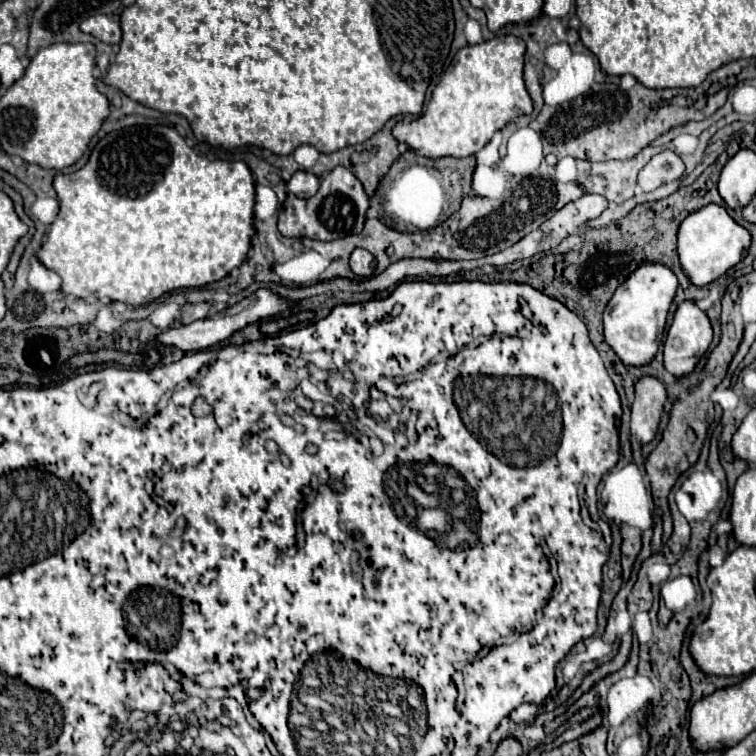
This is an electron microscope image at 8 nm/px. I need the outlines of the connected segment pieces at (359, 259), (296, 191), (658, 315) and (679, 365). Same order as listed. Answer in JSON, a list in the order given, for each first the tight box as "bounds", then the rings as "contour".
[{"bounds":[350,249,376,277],"contour":[[[354,249],[352,257],[350,257],[350,269],[358,275],[358,277],[372,277],[376,271],[376,261],[374,255],[366,249]]]},{"bounds":[288,171,320,197],"contour":[[[296,171],[288,181],[288,191],[296,197],[312,197],[318,191],[320,179],[310,171]]]},{"bounds":[604,265,678,365],"contour":[[[640,265],[614,293],[604,313],[604,341],[624,365],[648,365],[662,343],[666,317],[678,289],[676,275],[666,265]]]},{"bounds":[664,301,712,379],"contour":[[[684,301],[664,341],[664,367],[676,379],[688,377],[712,343],[712,327],[704,311]]]}]

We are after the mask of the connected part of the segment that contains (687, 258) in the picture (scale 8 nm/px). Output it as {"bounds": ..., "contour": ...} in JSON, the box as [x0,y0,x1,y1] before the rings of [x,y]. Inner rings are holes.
{"bounds":[678,205,750,287],"contour":[[[706,205],[700,211],[688,215],[678,231],[678,257],[684,273],[688,275],[690,283],[696,287],[704,287],[718,277],[722,277],[728,269],[740,263],[750,247],[750,233],[740,227],[724,207],[720,205]]]}

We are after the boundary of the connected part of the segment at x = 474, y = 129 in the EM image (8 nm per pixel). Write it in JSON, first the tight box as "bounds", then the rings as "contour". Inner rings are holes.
{"bounds":[394,35,532,159],"contour":[[[514,35],[462,47],[432,91],[432,103],[426,113],[412,123],[396,123],[394,137],[398,143],[430,159],[446,155],[460,159],[478,153],[498,129],[520,115],[532,113],[532,99],[522,77],[524,53],[526,43]]]}

